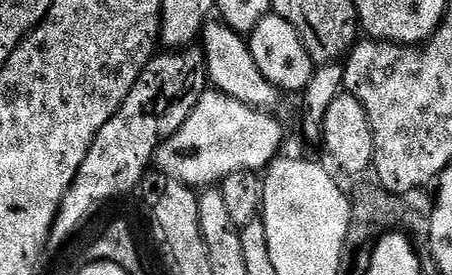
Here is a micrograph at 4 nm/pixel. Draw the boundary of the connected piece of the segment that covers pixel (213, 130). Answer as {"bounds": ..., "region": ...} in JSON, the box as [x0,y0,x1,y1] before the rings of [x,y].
{"bounds":[155,89,284,189],"region":[[[209,89],[194,105],[186,125],[156,151],[155,166],[163,174],[180,179],[193,189],[208,189],[230,173],[263,172],[281,154],[284,131],[275,114],[246,105],[226,93]]]}

